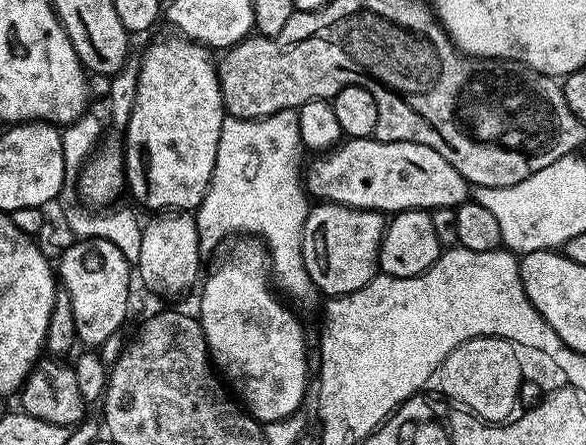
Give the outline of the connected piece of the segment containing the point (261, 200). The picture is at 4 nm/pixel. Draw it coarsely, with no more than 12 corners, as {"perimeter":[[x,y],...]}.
{"perimeter":[[227,115],[198,203],[208,254],[261,241],[277,291],[310,312],[300,122]]}

